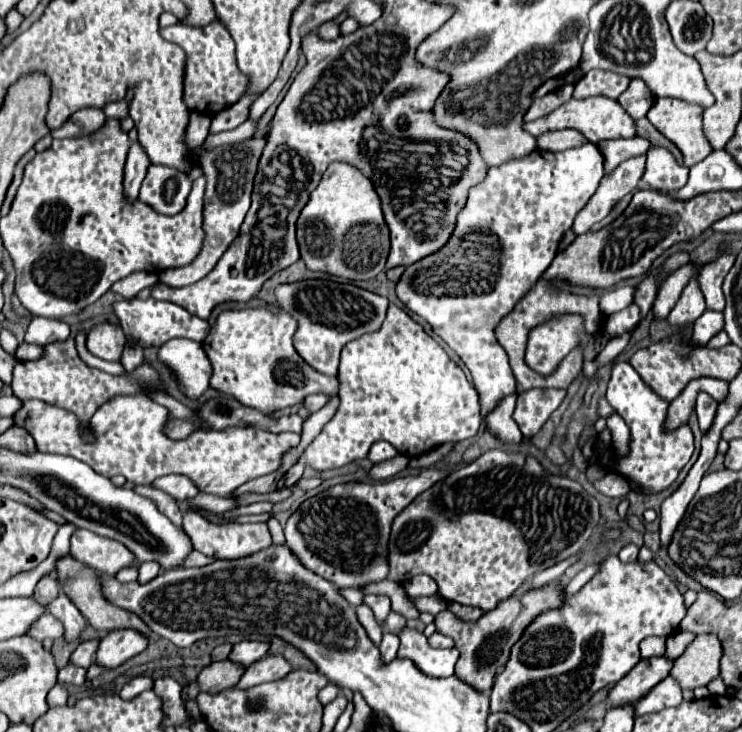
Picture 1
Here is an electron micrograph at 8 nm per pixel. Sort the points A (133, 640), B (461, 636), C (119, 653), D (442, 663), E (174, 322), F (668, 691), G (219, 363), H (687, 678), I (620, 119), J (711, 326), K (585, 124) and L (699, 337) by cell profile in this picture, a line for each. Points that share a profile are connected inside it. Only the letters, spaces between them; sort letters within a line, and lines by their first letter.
A C
B
D
E
F
G
H
I K
J L

